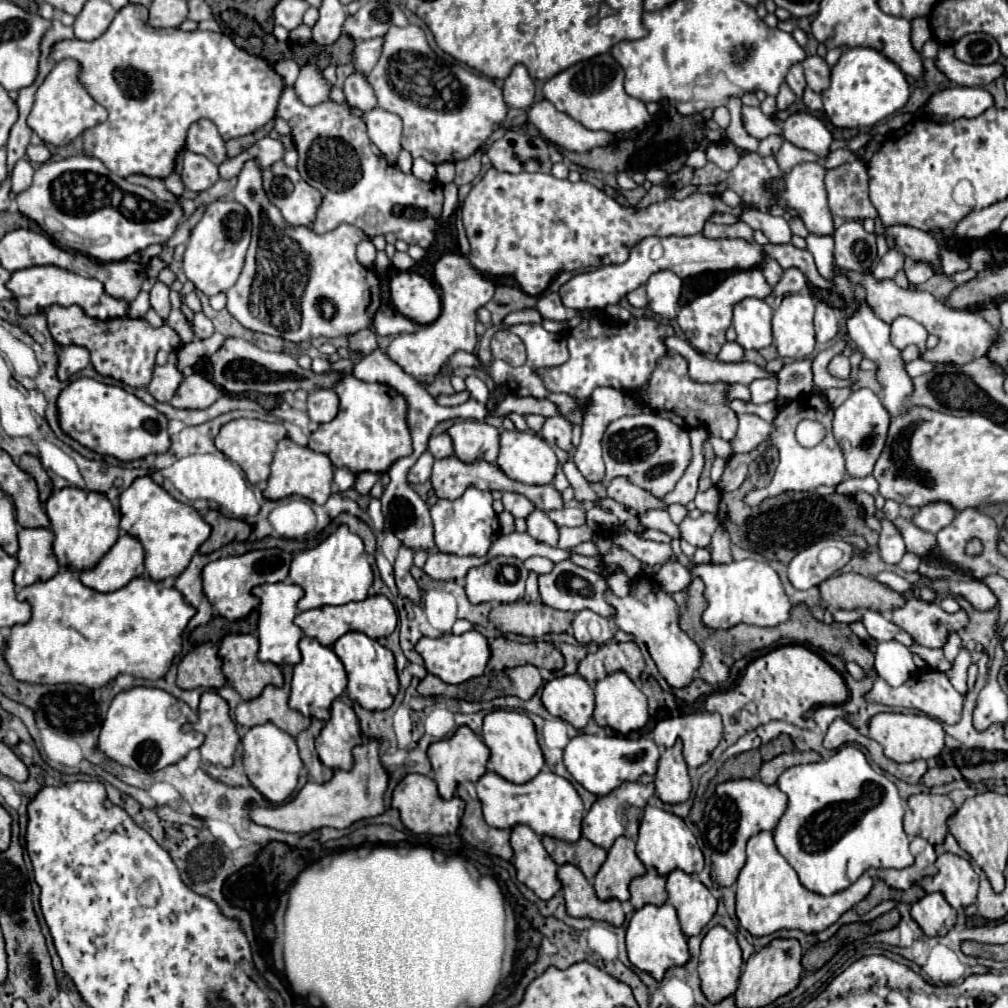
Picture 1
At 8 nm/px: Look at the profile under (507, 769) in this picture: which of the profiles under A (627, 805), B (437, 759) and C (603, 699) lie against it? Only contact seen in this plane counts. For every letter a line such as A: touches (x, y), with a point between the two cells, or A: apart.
A: apart
B: touches (487, 747)
C: apart

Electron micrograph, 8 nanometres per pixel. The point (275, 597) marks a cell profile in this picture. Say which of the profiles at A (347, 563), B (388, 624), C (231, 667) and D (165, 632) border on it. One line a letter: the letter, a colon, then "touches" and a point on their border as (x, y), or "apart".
A: touches (301, 589)
B: touches (297, 625)
C: touches (260, 659)
D: apart

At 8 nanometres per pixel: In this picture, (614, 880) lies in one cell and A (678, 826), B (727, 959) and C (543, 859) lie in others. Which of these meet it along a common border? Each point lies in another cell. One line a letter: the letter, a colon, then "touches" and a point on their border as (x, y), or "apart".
A: touches (637, 856)
B: apart
C: apart

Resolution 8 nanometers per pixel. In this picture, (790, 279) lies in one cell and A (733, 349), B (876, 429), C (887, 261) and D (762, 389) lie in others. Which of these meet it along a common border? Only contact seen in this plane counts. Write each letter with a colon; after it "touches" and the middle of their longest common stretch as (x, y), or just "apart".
A: apart
B: apart
C: apart
D: apart

